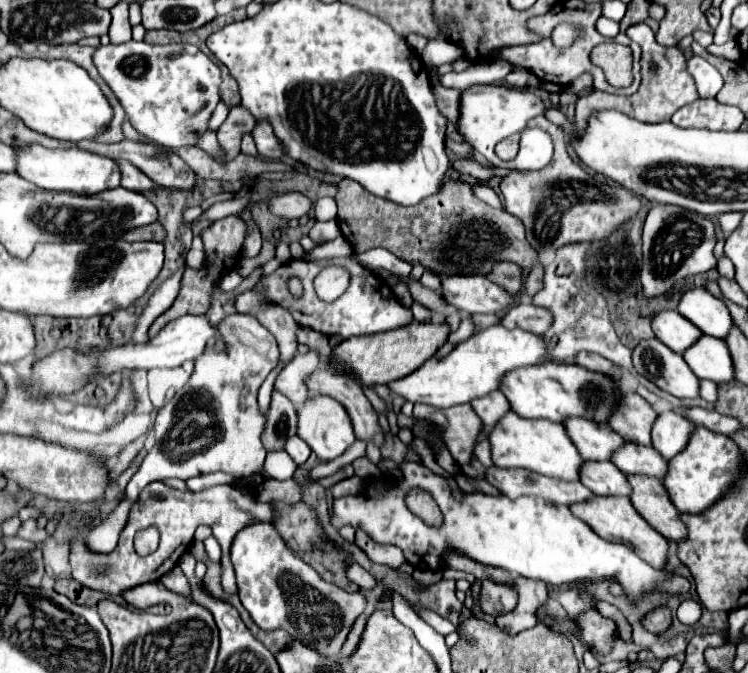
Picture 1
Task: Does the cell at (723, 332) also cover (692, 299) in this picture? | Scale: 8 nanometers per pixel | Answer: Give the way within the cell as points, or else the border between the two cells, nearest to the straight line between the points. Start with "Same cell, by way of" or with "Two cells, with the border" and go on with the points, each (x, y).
Same cell, by way of (712, 312)

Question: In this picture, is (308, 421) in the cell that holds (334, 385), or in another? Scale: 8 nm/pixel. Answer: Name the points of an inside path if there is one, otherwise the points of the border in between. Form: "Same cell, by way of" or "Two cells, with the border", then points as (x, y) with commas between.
Two cells, with the border (313, 395), (332, 396), (335, 400), (341, 401), (341, 404), (345, 405), (345, 410), (347, 410), (351, 417), (354, 433), (358, 439)

